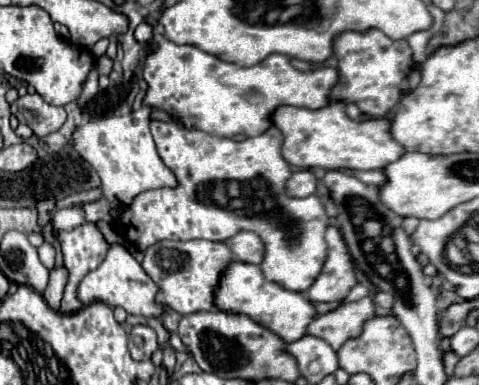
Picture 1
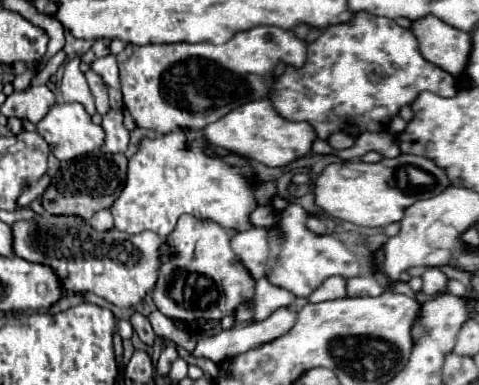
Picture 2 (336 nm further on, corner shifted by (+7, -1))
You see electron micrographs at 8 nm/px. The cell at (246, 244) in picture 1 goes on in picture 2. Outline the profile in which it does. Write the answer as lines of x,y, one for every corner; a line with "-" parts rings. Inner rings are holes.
251,227
231,239
231,249
253,279
261,279
267,269
267,229

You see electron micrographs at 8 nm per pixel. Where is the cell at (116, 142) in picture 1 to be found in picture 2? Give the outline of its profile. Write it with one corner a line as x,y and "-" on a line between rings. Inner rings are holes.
55,103
47,115
37,123
37,133
49,143
51,153
57,159
75,159
79,155
85,155
89,151
99,149
103,143
103,129
91,121
91,117
85,113
85,109
77,103

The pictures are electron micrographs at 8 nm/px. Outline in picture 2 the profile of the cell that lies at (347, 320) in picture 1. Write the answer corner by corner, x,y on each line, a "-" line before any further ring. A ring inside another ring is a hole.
285,307
275,309
267,319
253,321
241,327
233,327
227,331
219,331
217,335
199,337
193,357
207,357
213,363
219,363
221,357
229,357
229,353
245,353
245,349
253,349
253,345
261,345
261,341
273,341
293,325
297,319
295,311

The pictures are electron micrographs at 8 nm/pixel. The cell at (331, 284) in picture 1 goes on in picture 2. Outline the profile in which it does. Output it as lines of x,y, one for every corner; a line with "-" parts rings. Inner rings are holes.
329,277
311,297
309,303
321,303
321,301
331,301
331,299
341,299
345,297
345,279
343,277

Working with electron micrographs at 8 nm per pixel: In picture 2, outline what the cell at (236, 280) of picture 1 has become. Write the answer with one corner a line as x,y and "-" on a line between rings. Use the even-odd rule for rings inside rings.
183,215
165,237
165,243
169,245
169,253
163,253
159,259
159,277
151,291
153,303
163,315
187,323
197,317
221,321
231,315
239,303
253,297
255,281
241,261
237,261
229,247
229,233
221,225

